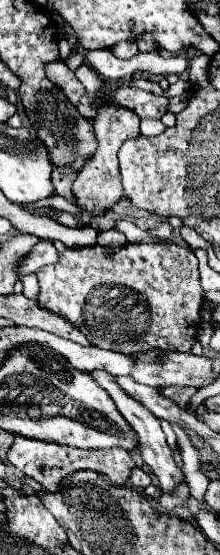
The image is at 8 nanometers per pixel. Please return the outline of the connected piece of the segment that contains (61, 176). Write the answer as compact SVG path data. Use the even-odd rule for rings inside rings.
M55 169L53 171L53 175L51 175L51 179L53 179L53 191L55 191L55 195L59 195L59 197L65 197L69 203L73 203L73 195L71 195L71 185L73 185L73 181L75 181L75 177L77 177L77 173L73 171L73 169Z

